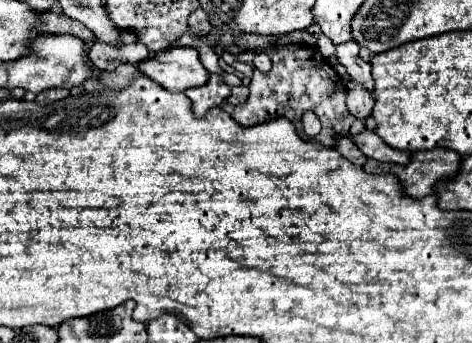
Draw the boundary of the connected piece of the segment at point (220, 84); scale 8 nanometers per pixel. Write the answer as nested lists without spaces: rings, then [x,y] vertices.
[[[211,73],[209,81],[207,81],[205,85],[187,89],[185,95],[187,95],[187,97],[191,99],[191,103],[193,103],[193,115],[195,115],[195,117],[203,117],[203,113],[205,113],[209,107],[221,105],[221,103],[231,95],[231,89],[229,89],[229,85],[223,81],[221,75]]]

